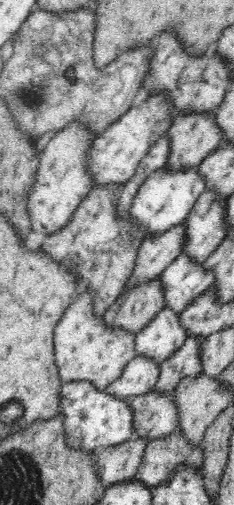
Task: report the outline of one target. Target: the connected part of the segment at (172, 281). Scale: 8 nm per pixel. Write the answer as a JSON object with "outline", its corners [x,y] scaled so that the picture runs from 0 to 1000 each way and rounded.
{"outline":[[[774,497],[774,505],[697,537],[697,572],[705,572],[705,604],[756,616],[791,616],[791,608],[902,560],[919,560],[919,541],[876,529],[876,521],[842,521],[842,509]]]}

